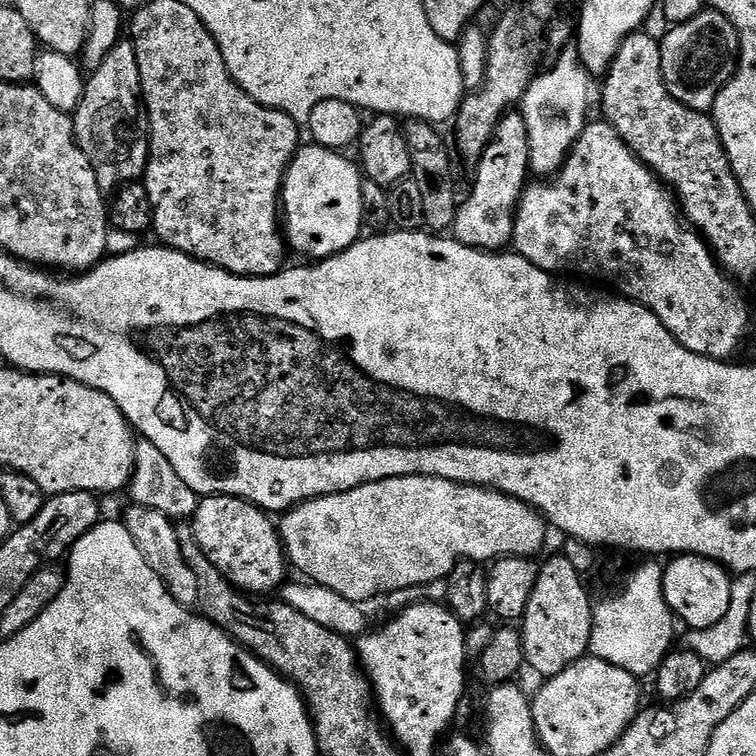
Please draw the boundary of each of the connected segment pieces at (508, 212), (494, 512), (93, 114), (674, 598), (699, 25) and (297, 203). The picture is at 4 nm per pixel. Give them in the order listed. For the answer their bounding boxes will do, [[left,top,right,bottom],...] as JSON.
[[450,111,530,252],[278,476,550,602],[74,38,150,194],[664,554,733,630],[660,10,740,113],[282,146,365,261]]

